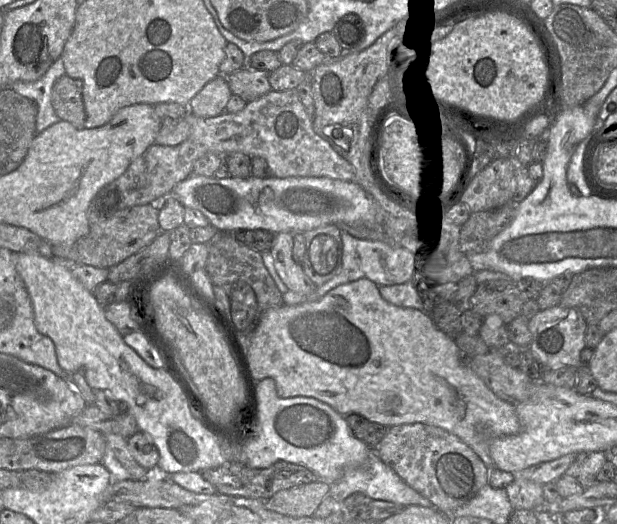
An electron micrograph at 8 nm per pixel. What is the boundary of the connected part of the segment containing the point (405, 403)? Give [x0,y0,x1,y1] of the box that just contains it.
[246,279,521,469]

